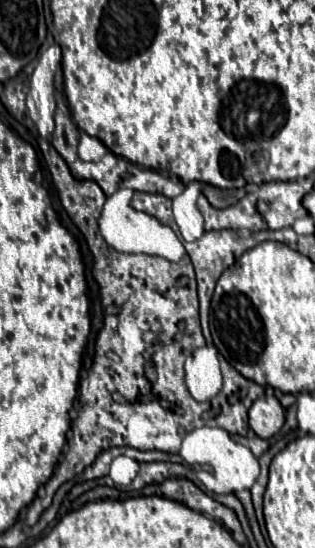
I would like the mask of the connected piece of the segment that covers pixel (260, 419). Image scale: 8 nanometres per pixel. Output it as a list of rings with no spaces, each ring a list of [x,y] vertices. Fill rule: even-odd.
[[[263,395],[249,409],[249,427],[261,439],[273,437],[285,423],[285,409],[275,395]]]

